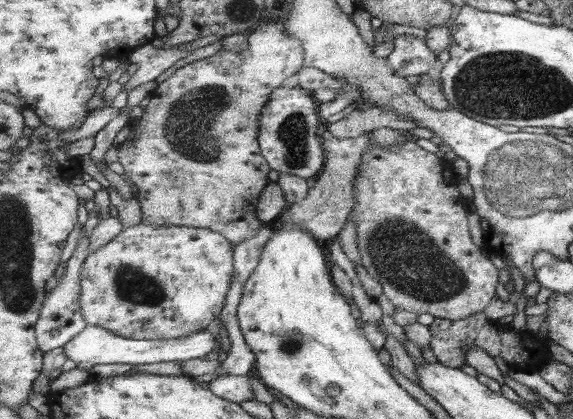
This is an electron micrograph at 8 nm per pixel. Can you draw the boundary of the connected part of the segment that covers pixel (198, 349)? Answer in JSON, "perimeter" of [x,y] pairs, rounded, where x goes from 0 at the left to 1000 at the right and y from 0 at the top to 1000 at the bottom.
{"perimeter":[[[162,773],[154,778],[131,809],[115,819],[108,831],[119,854],[133,866],[161,866],[166,871],[194,871],[194,866],[225,866],[225,871],[253,871],[253,866],[314,864],[340,854],[354,854],[361,842],[375,838],[379,809],[368,790],[354,788],[305,809],[225,809],[197,795],[192,785]]]}

